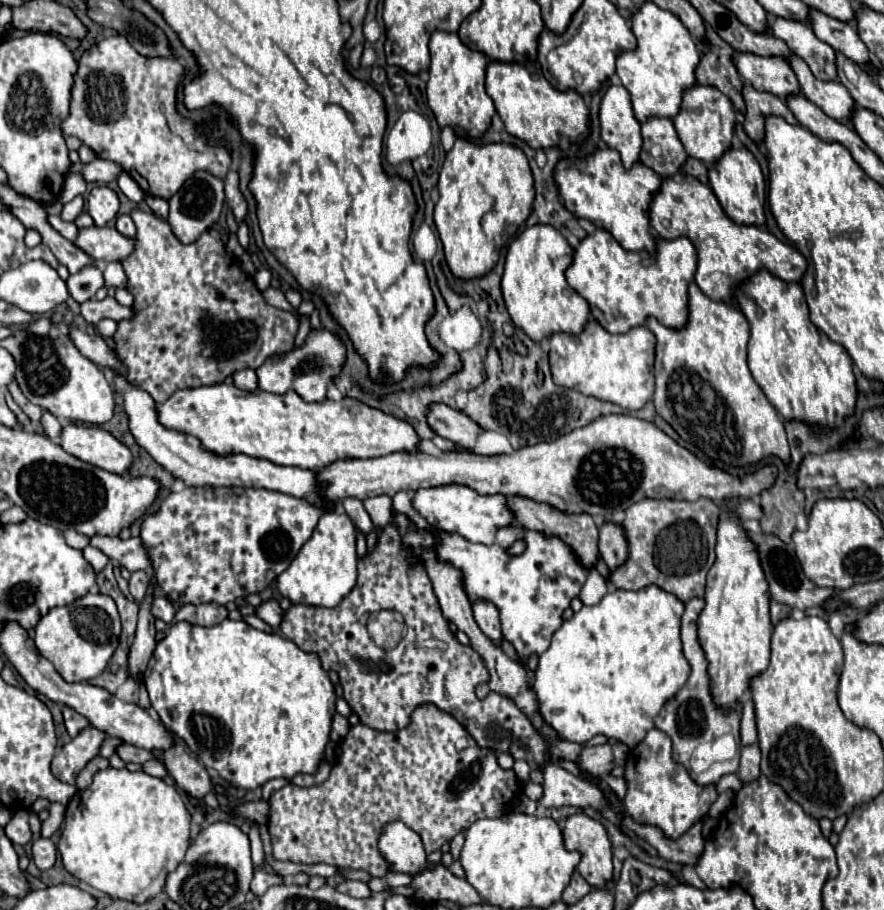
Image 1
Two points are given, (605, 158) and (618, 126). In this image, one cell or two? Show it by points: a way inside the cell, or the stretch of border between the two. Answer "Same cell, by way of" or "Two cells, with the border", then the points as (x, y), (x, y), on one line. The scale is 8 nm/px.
Two cells, with the border (608, 148), (615, 149), (621, 155), (622, 163), (624, 164), (624, 167), (626, 169), (631, 169), (637, 162), (639, 162)

